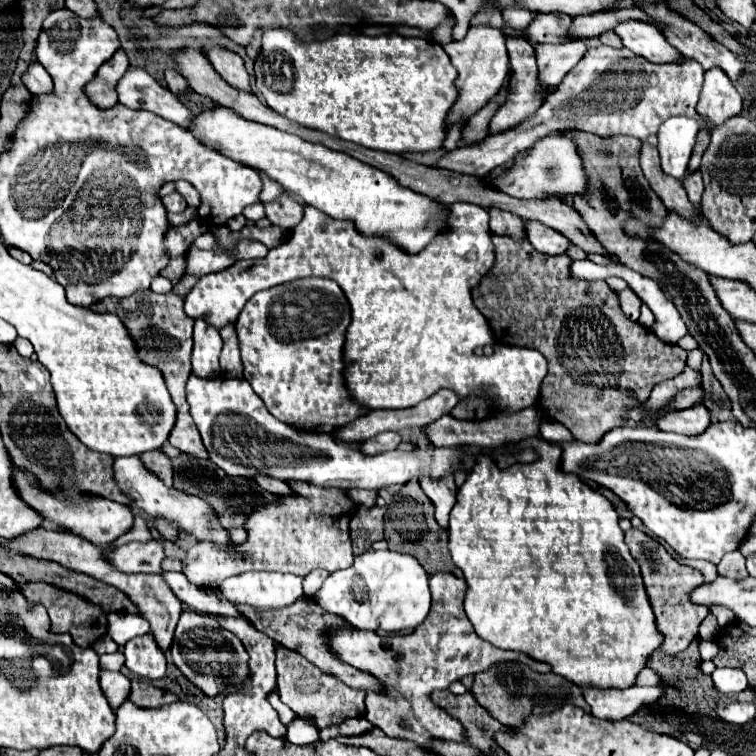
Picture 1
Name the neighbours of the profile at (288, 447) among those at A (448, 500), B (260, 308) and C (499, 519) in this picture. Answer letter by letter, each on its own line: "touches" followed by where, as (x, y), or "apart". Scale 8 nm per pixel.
A: touches (436, 478)
B: touches (278, 418)
C: touches (474, 460)

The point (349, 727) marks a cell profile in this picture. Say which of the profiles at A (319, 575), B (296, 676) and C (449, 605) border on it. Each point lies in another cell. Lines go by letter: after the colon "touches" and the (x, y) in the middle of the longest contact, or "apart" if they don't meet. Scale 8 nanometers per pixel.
A: apart
B: touches (342, 720)
C: touches (370, 721)

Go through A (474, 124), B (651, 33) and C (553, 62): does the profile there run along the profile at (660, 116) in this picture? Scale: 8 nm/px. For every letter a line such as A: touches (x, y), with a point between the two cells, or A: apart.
A: touches (477, 141)
B: touches (650, 60)
C: touches (573, 67)

